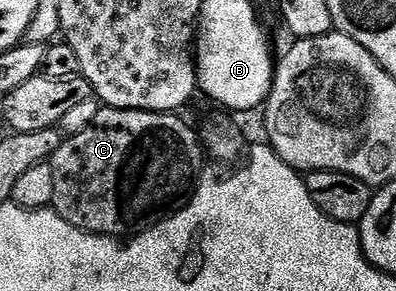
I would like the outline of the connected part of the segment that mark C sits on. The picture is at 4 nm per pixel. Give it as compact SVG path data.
M102 106L95 121L77 135L70 135L52 157L55 173L55 197L52 210L63 221L81 231L110 237L142 235L148 227L162 223L193 199L202 178L203 144L198 132L192 131L177 113L132 111Z

